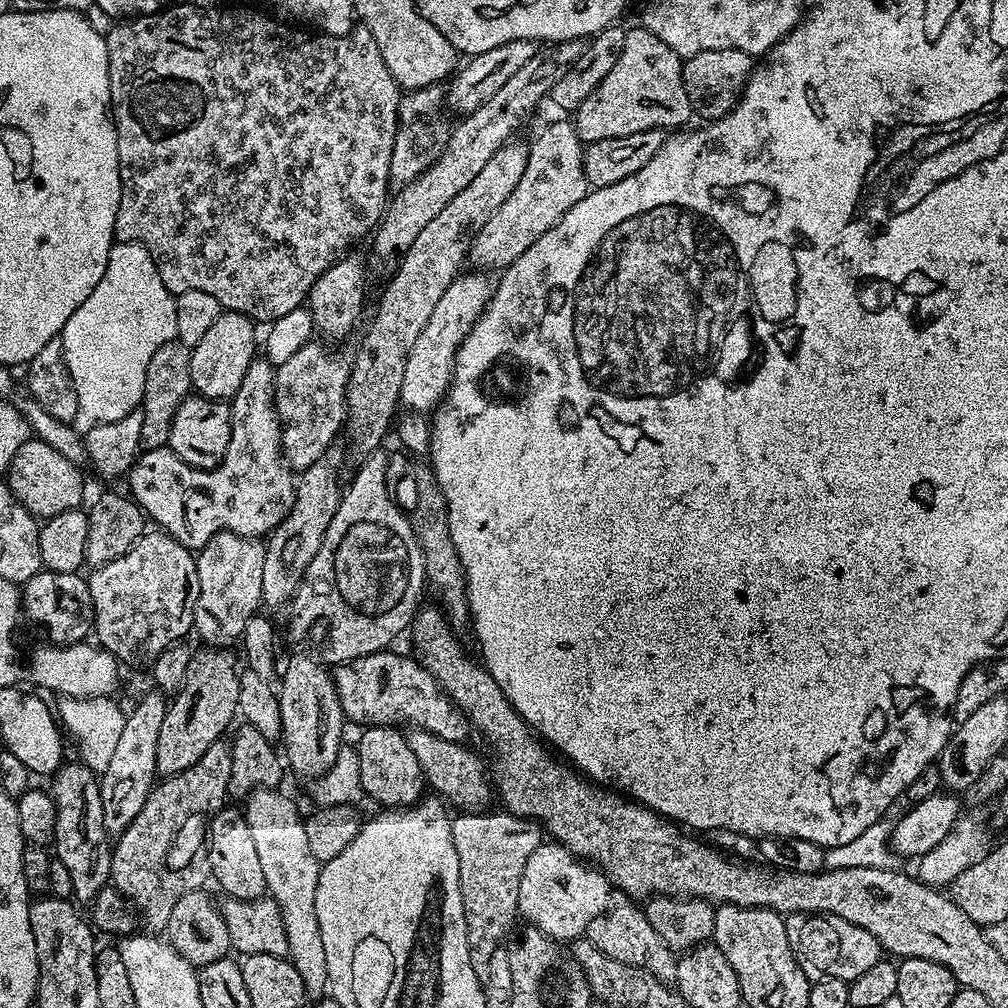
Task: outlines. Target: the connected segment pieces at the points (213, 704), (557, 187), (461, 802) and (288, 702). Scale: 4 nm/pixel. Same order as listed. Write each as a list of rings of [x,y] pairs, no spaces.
[[[224,646],[202,648],[201,652],[193,651],[180,691],[169,703],[166,718],[162,718],[156,751],[157,777],[173,776],[194,766],[194,762],[198,762],[198,758],[202,758],[202,754],[206,754],[206,750],[223,737],[220,735],[229,731],[228,723],[232,716],[237,715],[240,672],[235,658]]]
[[[571,119],[556,120],[553,124],[546,125],[537,134],[536,141],[531,141],[528,150],[526,174],[522,174],[518,186],[510,190],[510,198],[506,198],[506,202],[502,202],[502,206],[498,206],[498,210],[490,214],[486,226],[482,226],[482,230],[478,230],[472,240],[466,260],[469,265],[473,264],[476,267],[473,269],[488,270],[484,268],[496,267],[497,270],[503,270],[507,268],[522,254],[526,254],[526,250],[530,250],[530,246],[534,246],[534,242],[538,242],[538,238],[542,238],[542,234],[546,234],[550,226],[559,222],[568,213],[570,206],[578,206],[578,202],[582,202],[582,198],[590,191],[584,169],[584,149],[585,145],[578,138],[575,123]]]
[[[415,726],[407,729],[408,745],[414,750],[414,758],[418,758],[418,766],[422,770],[427,787],[439,794],[449,805],[452,804],[461,813],[474,812],[485,807],[488,795],[493,795],[494,788],[490,783],[486,764],[479,760],[464,744],[455,744],[446,738],[438,738],[433,732]]]
[[[300,652],[289,658],[288,665],[284,668],[284,677],[280,680],[280,688],[278,684],[278,695],[282,714],[280,735],[287,767],[289,764],[300,776],[323,776],[340,752],[340,739],[344,736],[344,724],[346,725],[333,673],[329,669],[327,672],[314,657]]]

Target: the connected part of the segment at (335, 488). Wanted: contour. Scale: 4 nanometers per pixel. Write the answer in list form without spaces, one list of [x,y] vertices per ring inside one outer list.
[[[328,454],[323,460],[314,462],[295,477],[296,501],[293,503],[293,508],[289,510],[285,520],[271,530],[264,549],[262,594],[263,603],[267,607],[268,604],[276,608],[279,604],[284,606],[289,603],[304,576],[306,566],[310,566],[314,554],[318,554],[322,546],[326,526],[330,526],[330,518],[334,518],[342,495],[342,484],[340,488],[335,464],[335,458],[332,454]]]

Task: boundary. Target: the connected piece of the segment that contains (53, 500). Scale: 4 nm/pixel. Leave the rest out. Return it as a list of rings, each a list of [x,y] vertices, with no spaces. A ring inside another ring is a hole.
[[[29,438],[14,454],[6,479],[14,498],[18,498],[18,502],[22,502],[28,512],[37,518],[47,518],[85,503],[84,476],[80,471],[74,462],[70,462],[70,458],[58,454],[58,450],[46,446],[46,442]]]

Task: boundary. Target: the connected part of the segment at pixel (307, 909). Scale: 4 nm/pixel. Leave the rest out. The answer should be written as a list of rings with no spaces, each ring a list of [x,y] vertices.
[[[258,788],[247,797],[242,811],[250,826],[250,835],[258,849],[262,875],[266,877],[267,895],[275,900],[282,912],[282,926],[286,928],[287,959],[302,974],[305,993],[320,998],[328,992],[328,971],[326,970],[326,949],[322,947],[322,930],[318,930],[316,895],[321,863],[310,854],[306,842],[306,830],[302,812],[292,805],[288,796],[276,788]]]

